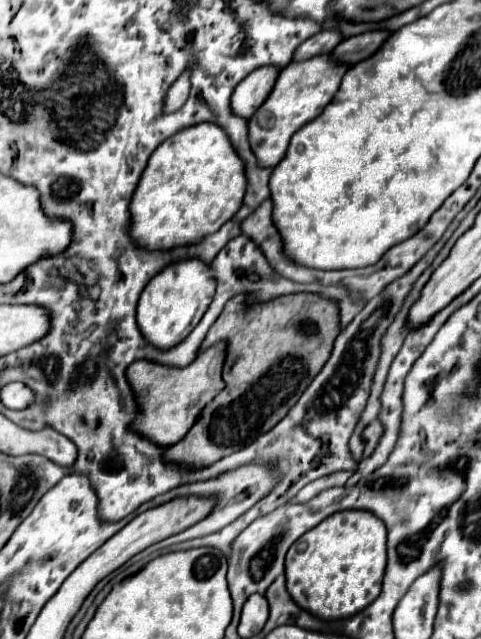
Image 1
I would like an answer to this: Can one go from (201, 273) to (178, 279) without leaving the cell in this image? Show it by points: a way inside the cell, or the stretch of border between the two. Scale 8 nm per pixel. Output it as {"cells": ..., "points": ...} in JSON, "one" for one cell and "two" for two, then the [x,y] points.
{"cells":"one","points":[[192,279]]}

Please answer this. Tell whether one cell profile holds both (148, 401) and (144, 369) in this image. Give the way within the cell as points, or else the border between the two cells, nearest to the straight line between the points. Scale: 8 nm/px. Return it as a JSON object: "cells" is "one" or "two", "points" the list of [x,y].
{"cells":"one","points":[[147,400]]}

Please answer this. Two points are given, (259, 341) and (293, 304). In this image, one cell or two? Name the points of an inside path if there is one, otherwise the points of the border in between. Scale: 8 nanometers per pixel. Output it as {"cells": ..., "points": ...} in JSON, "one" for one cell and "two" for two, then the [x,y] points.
{"cells":"one","points":[[272,323]]}

